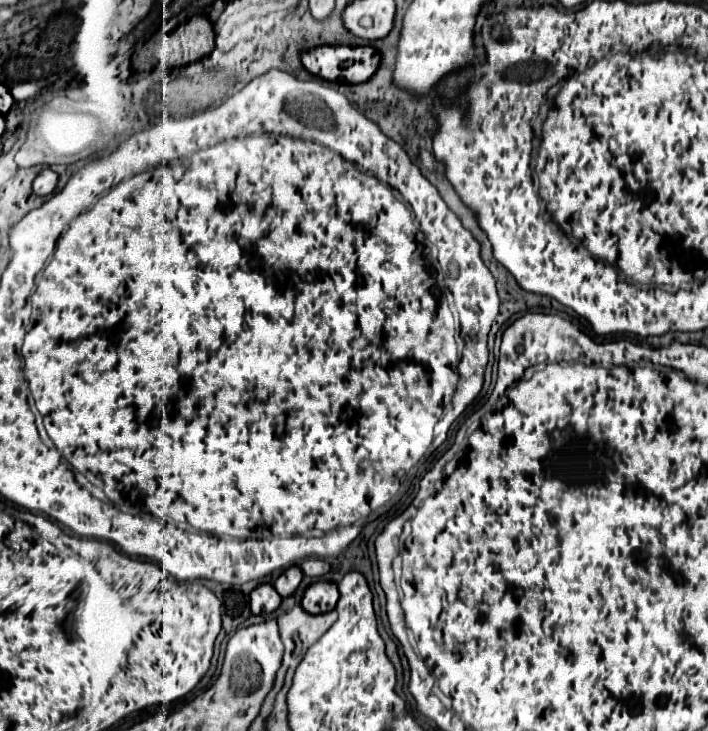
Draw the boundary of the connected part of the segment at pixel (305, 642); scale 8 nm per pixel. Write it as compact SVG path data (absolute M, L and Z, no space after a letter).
M295 606L293 610L289 610L287 614L279 616L277 618L277 624L279 624L279 632L281 636L295 636L297 640L289 640L285 638L285 644L287 644L287 658L291 658L291 664L287 670L284 686L287 686L287 692L292 685L294 672L303 660L305 652L313 644L317 642L331 626L333 622L337 620L337 612L327 612L327 614L307 614L303 612L301 606Z

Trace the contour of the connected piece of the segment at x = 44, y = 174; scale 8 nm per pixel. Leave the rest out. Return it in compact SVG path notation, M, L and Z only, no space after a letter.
M43 168L33 180L33 192L37 196L49 196L57 186L57 174L51 168Z

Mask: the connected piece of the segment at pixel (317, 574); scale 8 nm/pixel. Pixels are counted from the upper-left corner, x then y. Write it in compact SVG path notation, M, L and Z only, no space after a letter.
M311 558L311 560L305 560L301 564L301 570L305 576L313 576L313 578L321 578L329 572L329 564L325 560L319 560L319 558Z

